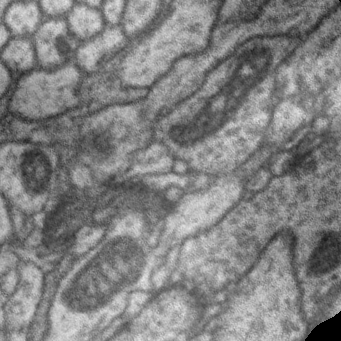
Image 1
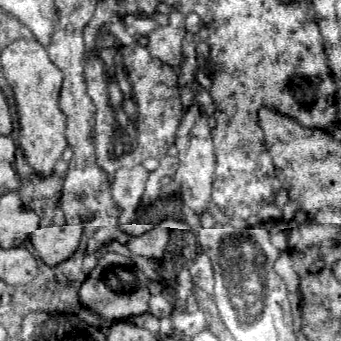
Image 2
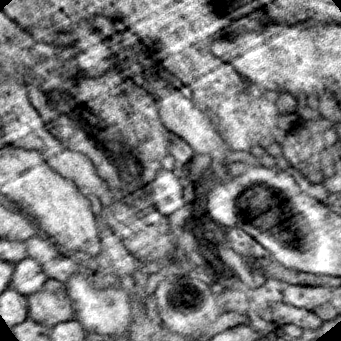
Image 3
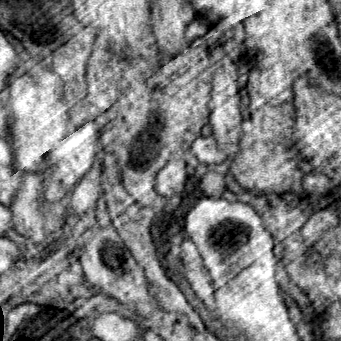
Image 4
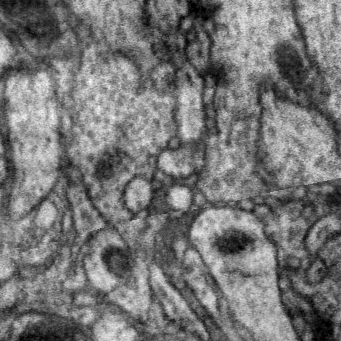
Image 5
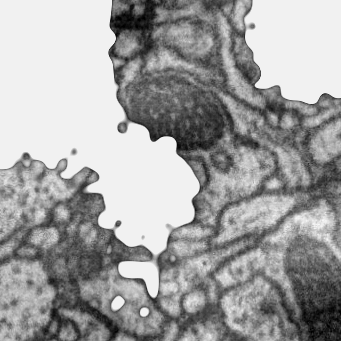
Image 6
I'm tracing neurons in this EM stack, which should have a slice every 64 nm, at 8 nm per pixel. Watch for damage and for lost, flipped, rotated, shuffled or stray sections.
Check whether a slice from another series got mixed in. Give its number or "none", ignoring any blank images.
6

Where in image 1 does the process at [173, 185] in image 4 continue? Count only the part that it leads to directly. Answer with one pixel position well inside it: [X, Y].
[157, 158]

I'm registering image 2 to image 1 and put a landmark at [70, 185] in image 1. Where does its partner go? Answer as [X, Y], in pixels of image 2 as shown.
[149, 259]

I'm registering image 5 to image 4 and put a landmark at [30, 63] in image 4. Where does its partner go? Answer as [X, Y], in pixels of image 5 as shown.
[25, 55]

